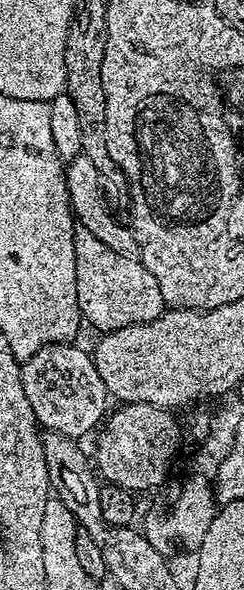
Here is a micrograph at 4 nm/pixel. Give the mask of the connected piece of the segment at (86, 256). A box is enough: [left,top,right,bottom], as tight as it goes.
[74,226,166,332]

